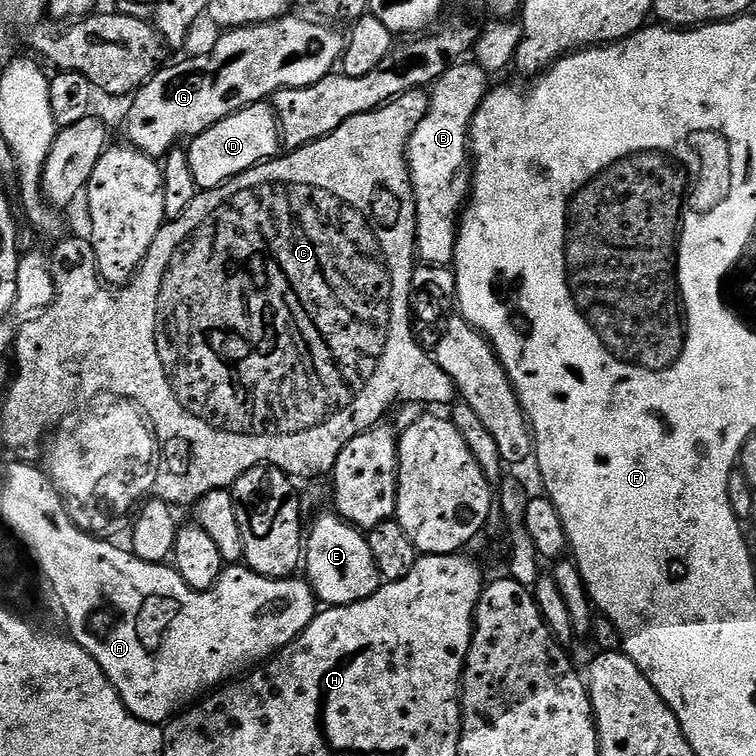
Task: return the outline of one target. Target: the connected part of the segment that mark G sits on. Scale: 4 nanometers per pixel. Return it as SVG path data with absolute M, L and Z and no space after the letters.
M289 14L278 20L267 20L265 24L250 24L246 28L225 31L224 37L209 52L180 60L169 68L161 67L131 97L132 105L124 116L124 136L128 139L125 141L142 154L164 158L179 145L176 144L179 140L187 141L193 136L200 136L210 126L222 122L222 118L238 110L267 101L283 88L314 86L314 82L322 82L322 78L333 75L334 69L341 63L345 37L340 37L332 29L335 27L327 23L312 18L303 20L296 15Z

